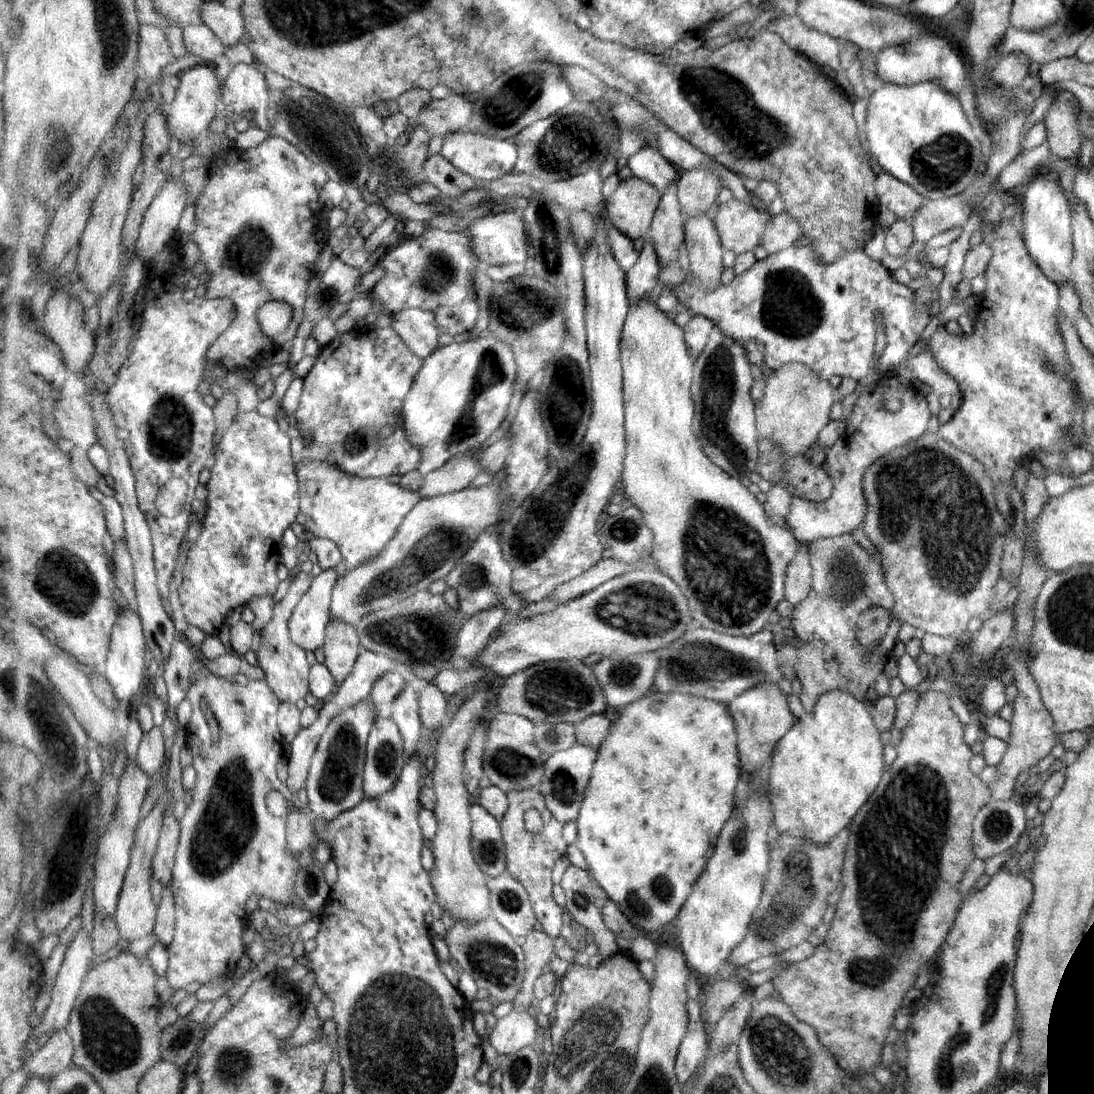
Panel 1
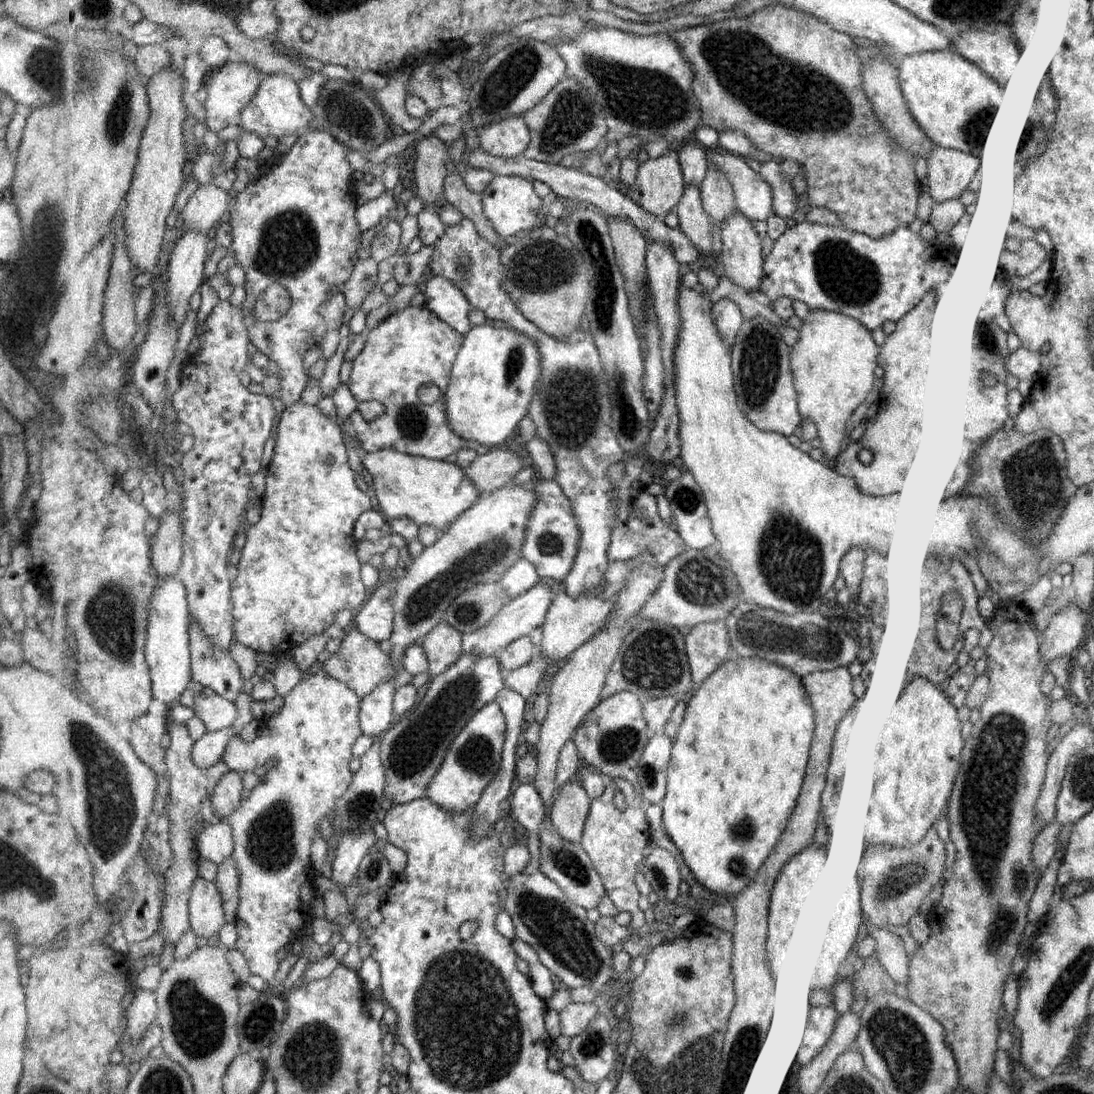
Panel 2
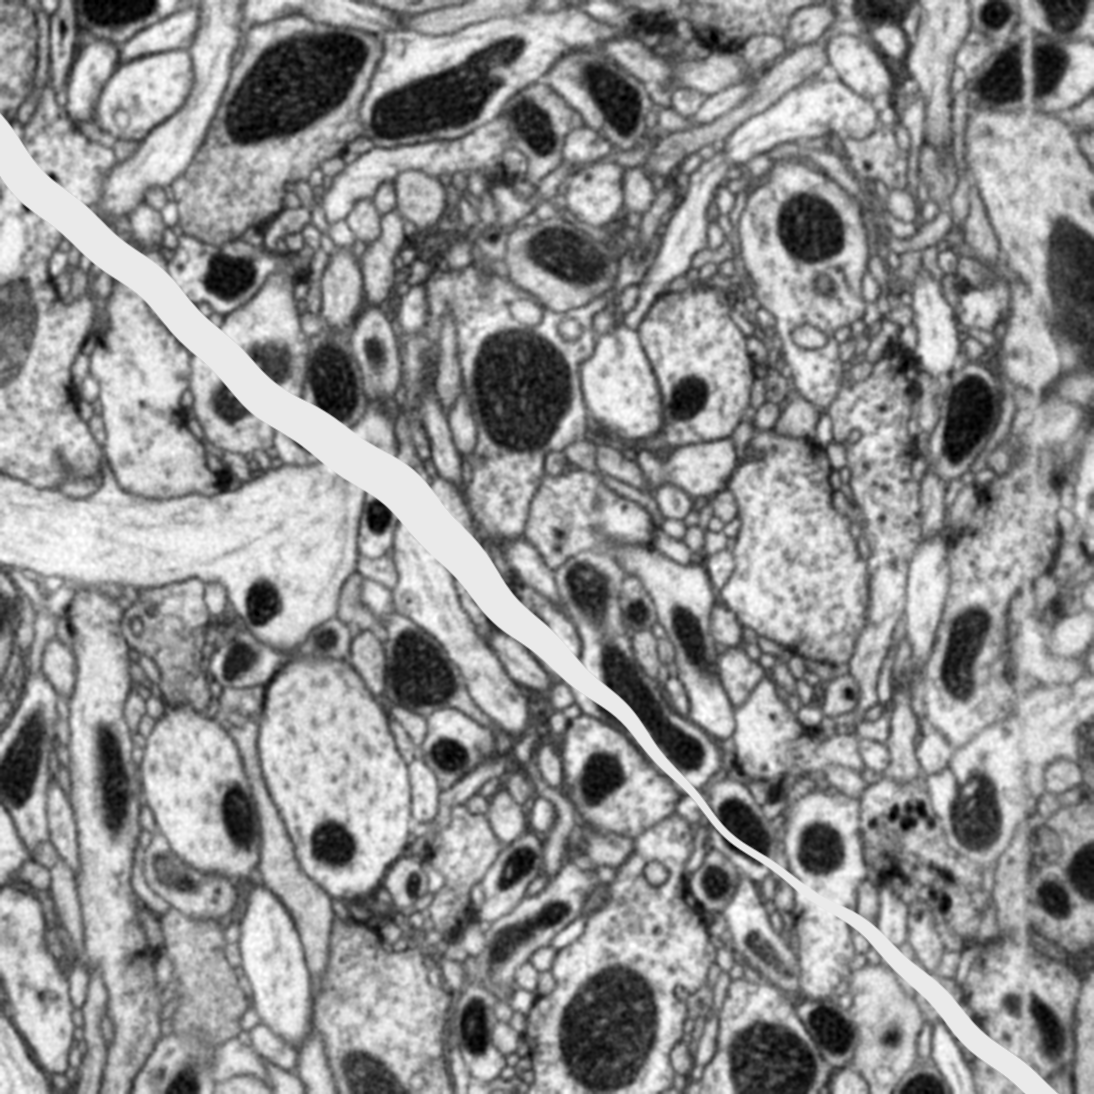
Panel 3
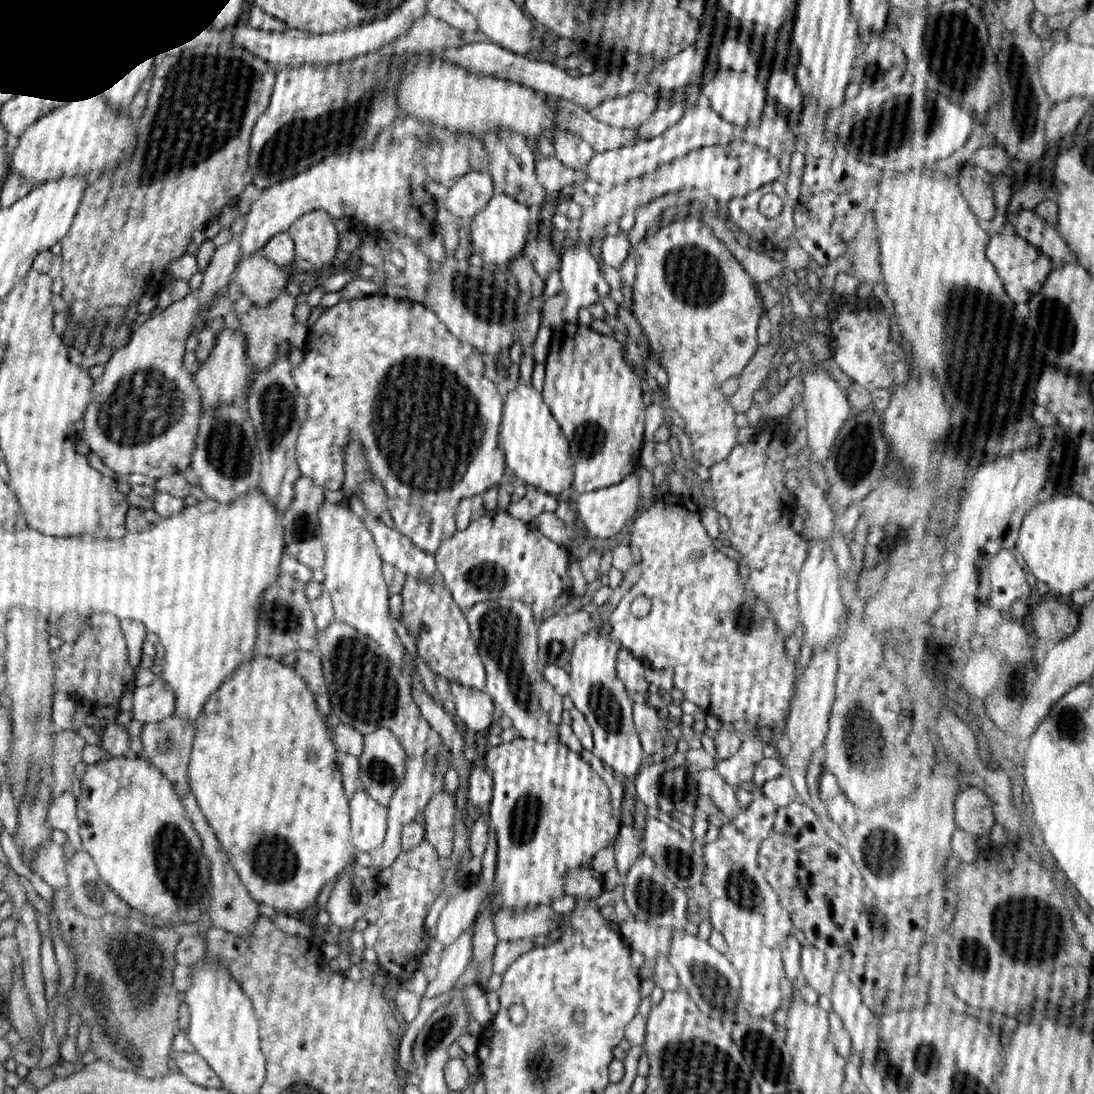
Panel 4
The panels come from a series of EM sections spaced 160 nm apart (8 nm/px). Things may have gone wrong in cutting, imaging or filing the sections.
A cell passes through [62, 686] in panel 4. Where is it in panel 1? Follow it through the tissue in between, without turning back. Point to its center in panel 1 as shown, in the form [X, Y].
[845, 580]

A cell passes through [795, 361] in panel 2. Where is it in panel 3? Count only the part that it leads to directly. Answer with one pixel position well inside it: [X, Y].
[260, 357]

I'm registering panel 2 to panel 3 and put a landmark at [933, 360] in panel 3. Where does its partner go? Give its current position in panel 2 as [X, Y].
[170, 376]

